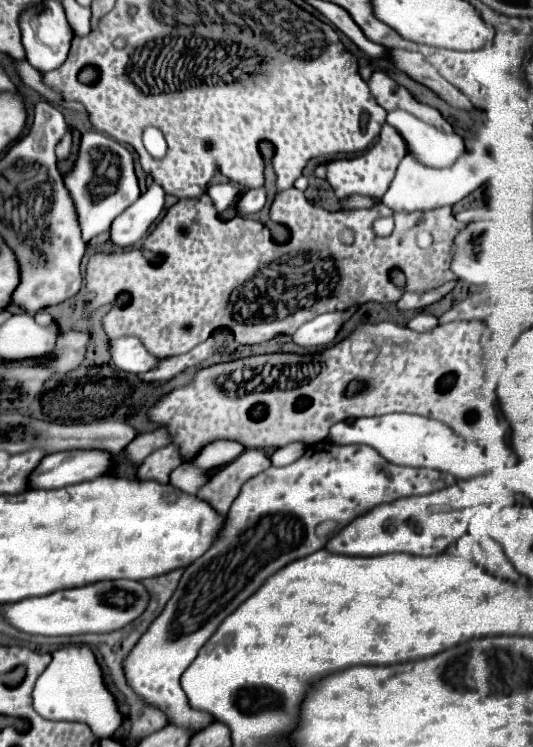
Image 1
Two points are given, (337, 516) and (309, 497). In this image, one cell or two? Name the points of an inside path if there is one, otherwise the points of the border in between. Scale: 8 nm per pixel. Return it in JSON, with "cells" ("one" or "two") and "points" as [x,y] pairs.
{"cells":"one","points":[[309,507],[301,501]]}

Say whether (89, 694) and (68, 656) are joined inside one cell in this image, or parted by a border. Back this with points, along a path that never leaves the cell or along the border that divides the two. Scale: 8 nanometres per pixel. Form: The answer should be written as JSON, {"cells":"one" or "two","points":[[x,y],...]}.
{"cells":"one","points":[[80,675]]}

